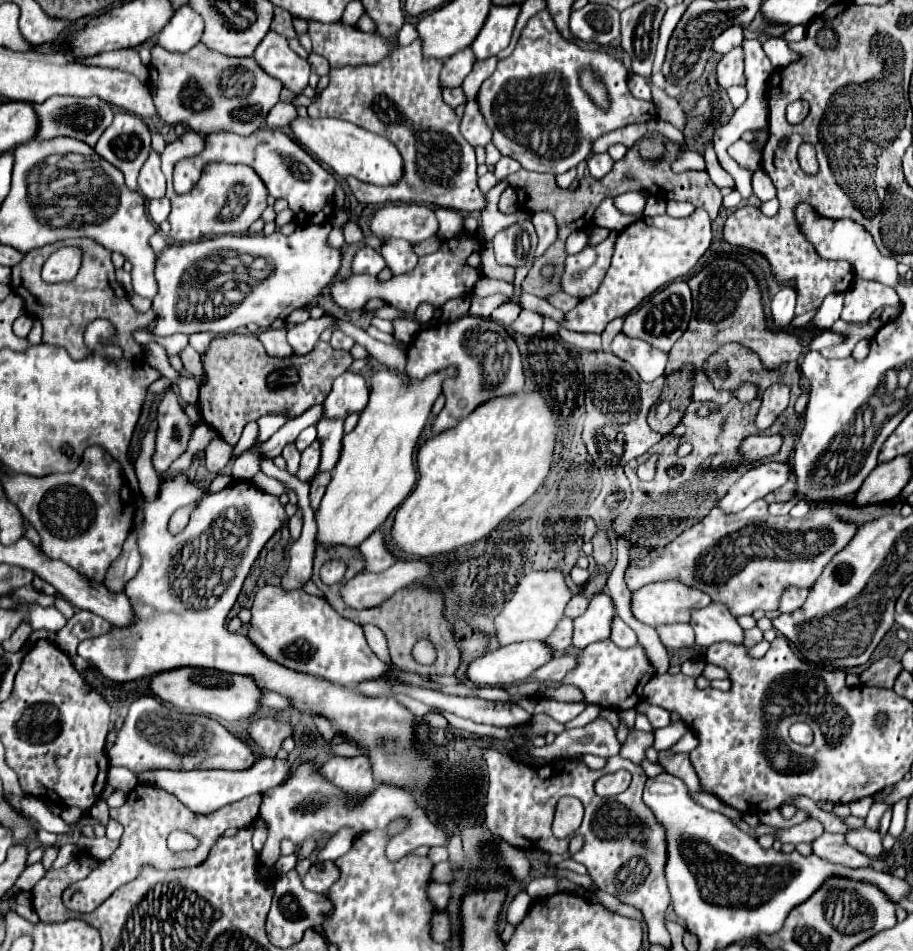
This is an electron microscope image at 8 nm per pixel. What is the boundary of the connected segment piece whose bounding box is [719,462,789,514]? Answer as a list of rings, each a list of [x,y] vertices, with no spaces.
[[[763,462],[747,470],[731,490],[721,498],[721,510],[725,514],[737,514],[751,502],[765,498],[769,492],[781,488],[789,478],[789,468],[779,462]]]

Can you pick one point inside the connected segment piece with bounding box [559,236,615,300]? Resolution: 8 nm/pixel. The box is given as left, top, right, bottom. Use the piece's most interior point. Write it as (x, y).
(583, 273)

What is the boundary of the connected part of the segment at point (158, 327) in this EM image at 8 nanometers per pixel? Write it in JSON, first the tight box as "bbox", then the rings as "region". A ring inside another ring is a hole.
{"bbox":[153,224,343,336],"region":[[[331,224],[323,226],[299,226],[291,236],[283,236],[281,232],[271,236],[219,236],[207,238],[203,242],[191,244],[173,244],[165,248],[155,266],[155,280],[159,286],[157,296],[153,298],[153,310],[157,314],[157,324],[153,326],[153,336],[171,336],[177,332],[197,334],[211,332],[213,336],[235,332],[249,322],[255,322],[261,328],[269,328],[275,320],[287,318],[293,310],[307,306],[321,290],[331,282],[331,278],[339,272],[343,252],[341,248],[333,248],[327,242],[331,232]],[[225,284],[233,284],[239,292],[237,298],[213,300],[213,294],[221,292]]]}

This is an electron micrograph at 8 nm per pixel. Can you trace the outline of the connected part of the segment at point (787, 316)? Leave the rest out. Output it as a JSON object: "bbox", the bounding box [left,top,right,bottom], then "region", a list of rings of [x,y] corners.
{"bbox":[771,286,795,330],"region":[[[781,286],[781,290],[771,300],[771,316],[777,330],[789,326],[795,316],[795,290],[791,290],[791,286]]]}

